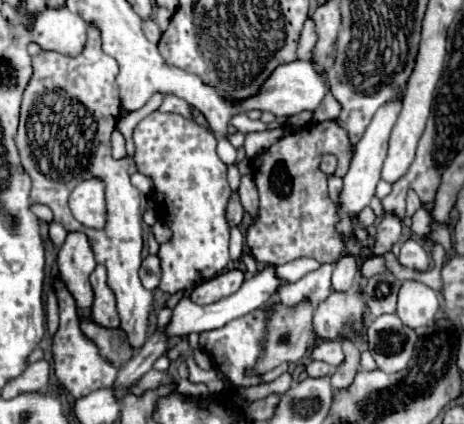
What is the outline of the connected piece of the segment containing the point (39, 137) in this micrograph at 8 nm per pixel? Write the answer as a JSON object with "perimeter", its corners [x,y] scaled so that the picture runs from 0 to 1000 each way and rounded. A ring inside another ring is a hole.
{"perimeter":[[[207,61],[190,64],[188,90],[168,134],[142,134],[116,120],[91,120],[69,134],[73,177],[52,215],[34,347],[43,356],[47,389],[69,422],[65,474],[103,483],[116,502],[116,521],[134,526],[142,545],[177,545],[190,554],[207,616],[233,634],[233,672],[250,696],[259,776],[276,790],[280,818],[297,828],[319,795],[323,738],[332,719],[328,691],[310,682],[297,653],[310,583],[302,455],[280,432],[276,375],[241,375],[237,318],[259,276],[250,196],[254,149],[237,130],[220,125],[218,83]],[[194,417],[220,417],[228,432],[233,526],[220,545],[168,526],[147,488],[147,460],[155,446],[177,422]]]}

